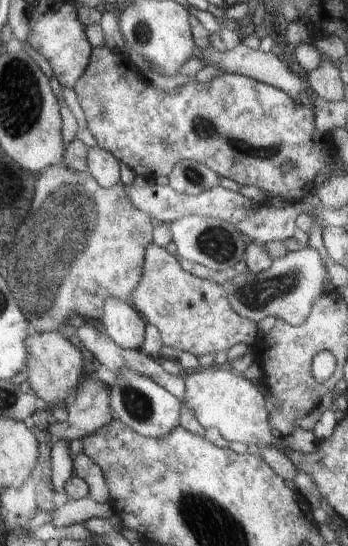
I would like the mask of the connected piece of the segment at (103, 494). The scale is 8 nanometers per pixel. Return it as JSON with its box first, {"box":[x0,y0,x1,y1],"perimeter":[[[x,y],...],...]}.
{"box":[72,454,111,504],"perimeter":[[[78,454],[72,459],[72,467],[79,478],[82,478],[89,489],[88,497],[100,504],[109,504],[111,500],[110,487],[107,485],[103,470],[86,454]]]}

